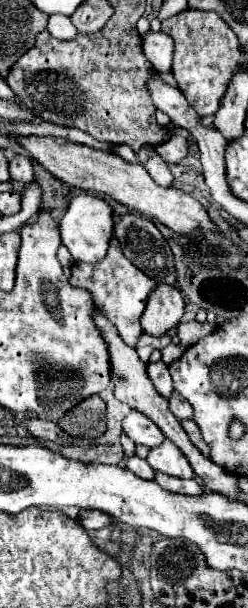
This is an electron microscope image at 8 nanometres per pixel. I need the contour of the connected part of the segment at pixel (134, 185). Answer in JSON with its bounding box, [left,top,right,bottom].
[18,136,218,236]

